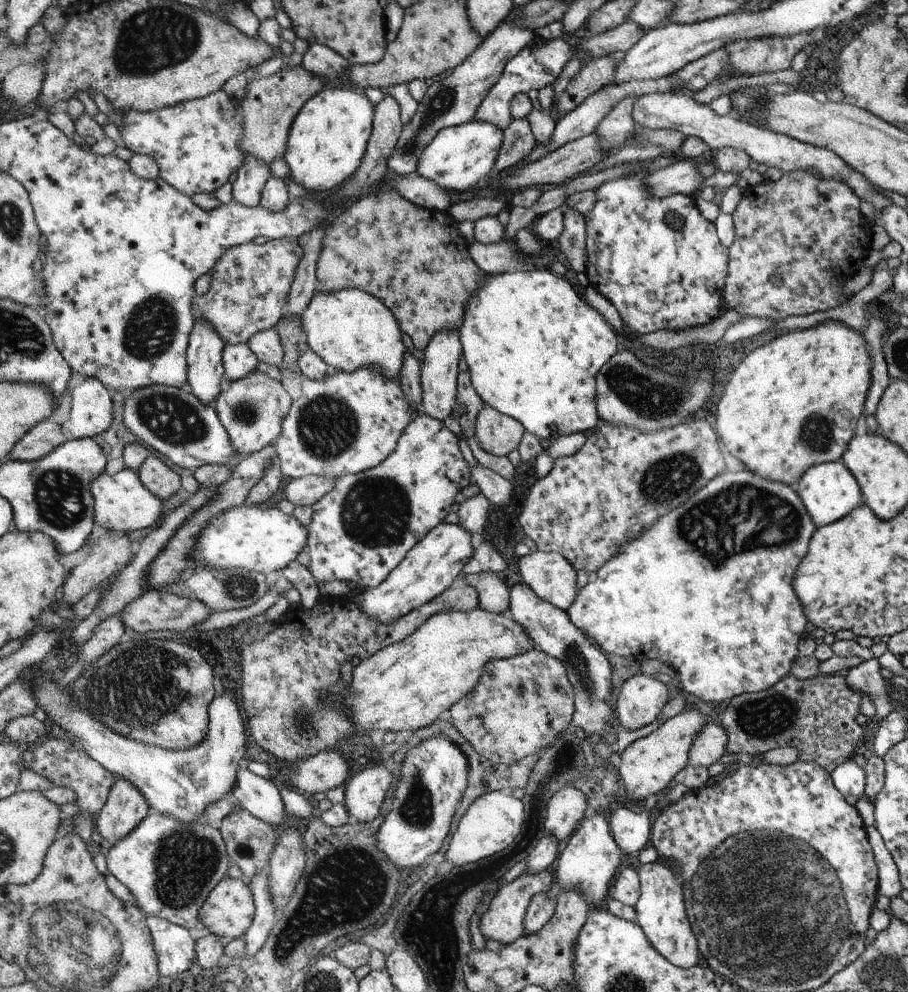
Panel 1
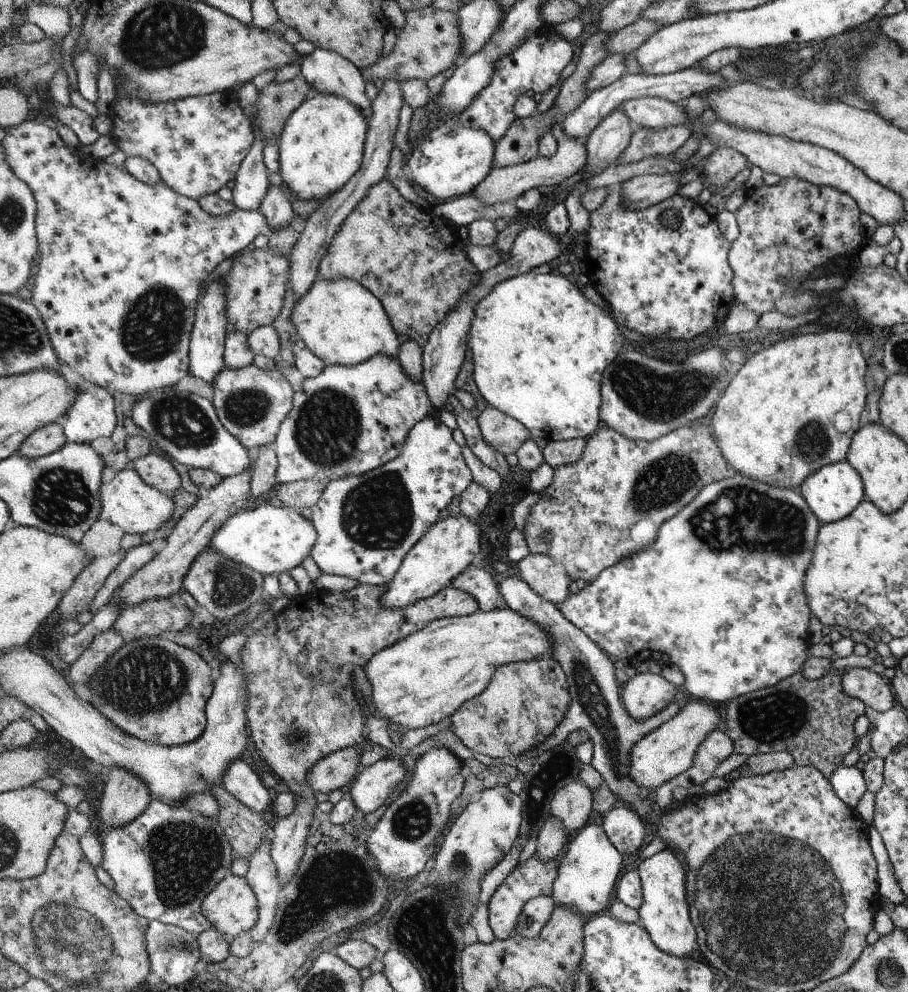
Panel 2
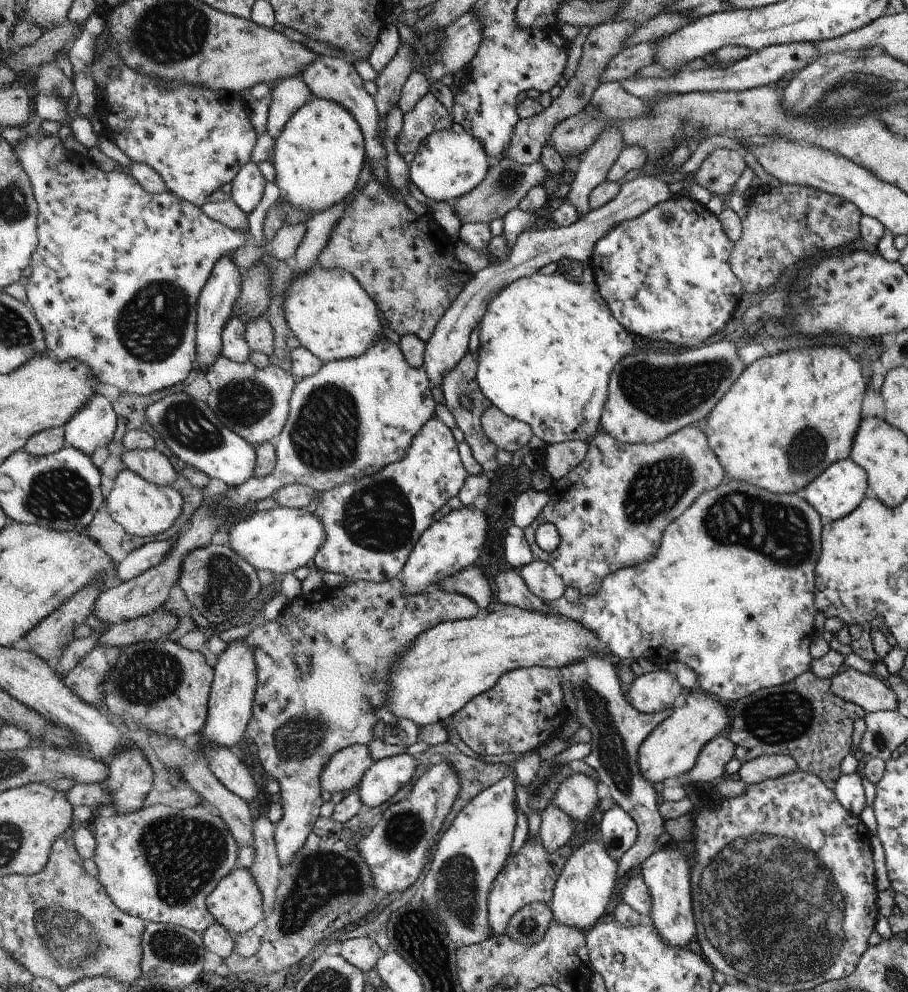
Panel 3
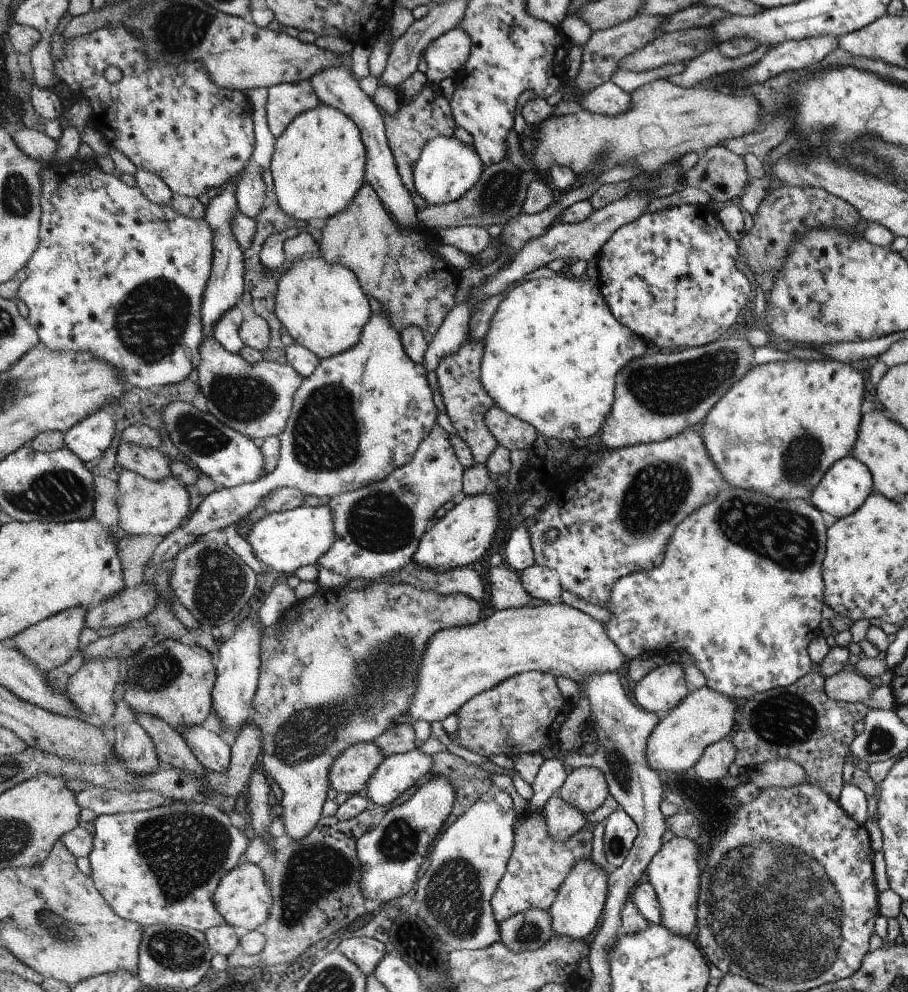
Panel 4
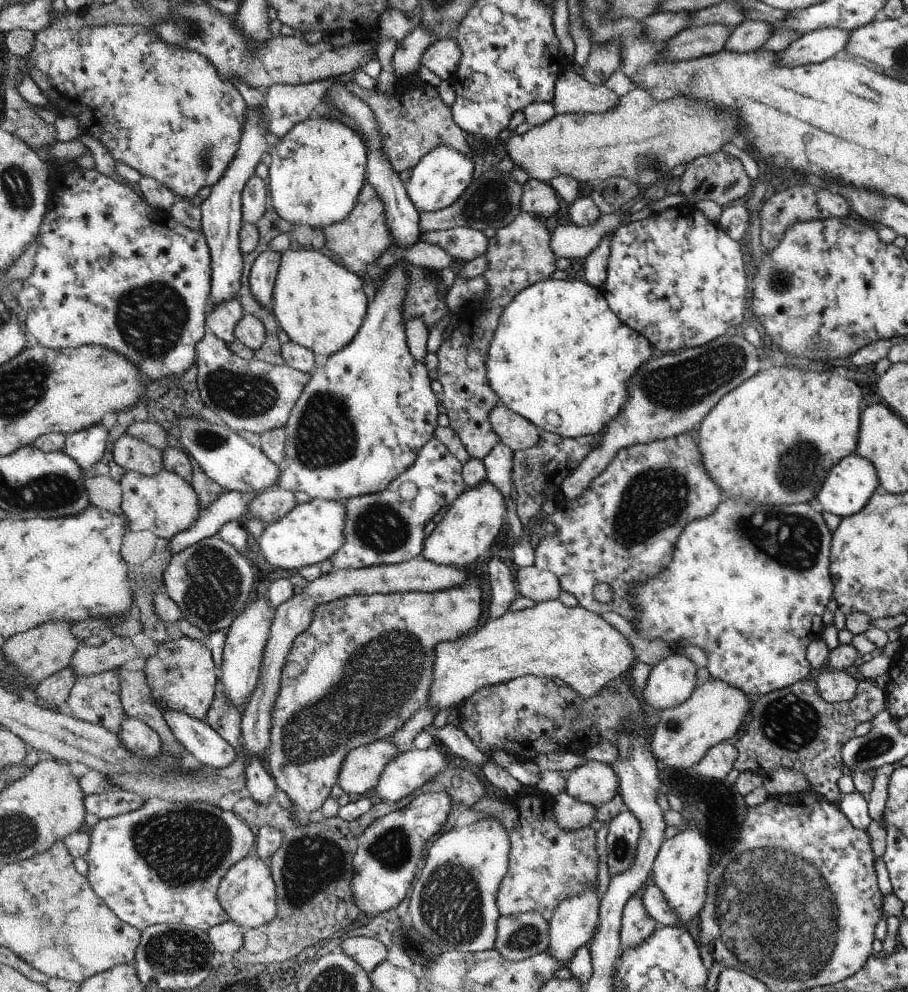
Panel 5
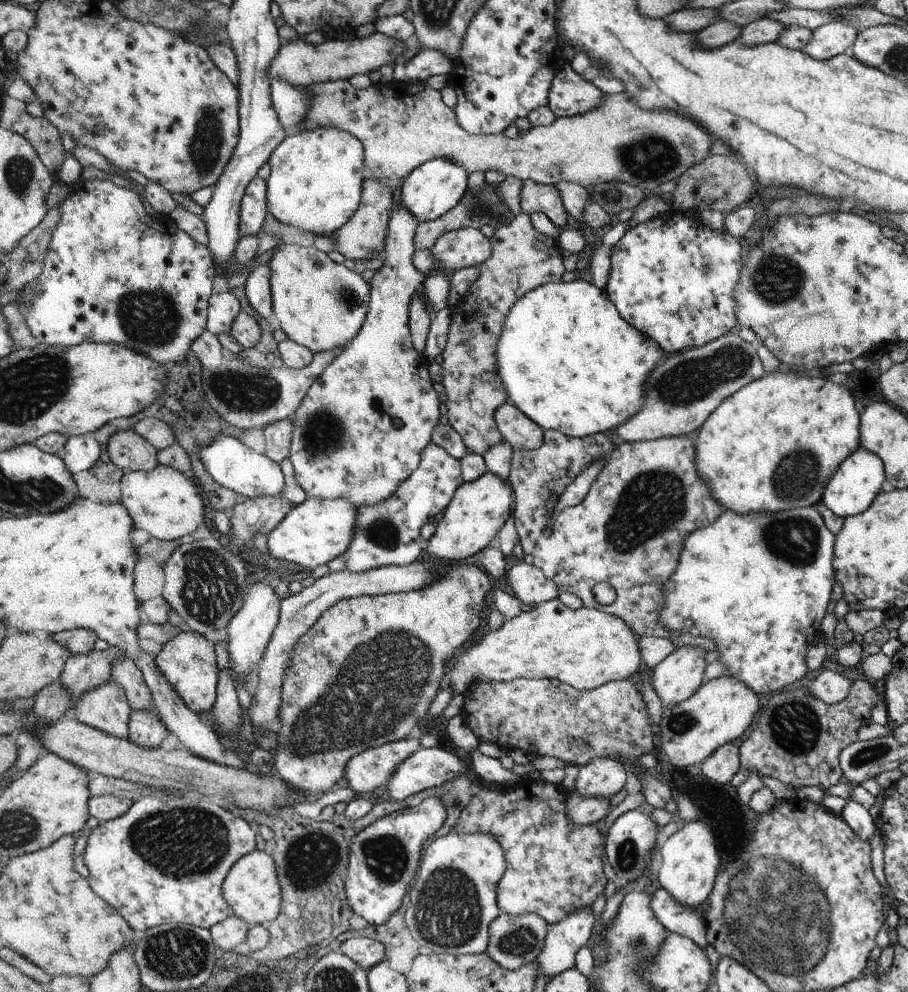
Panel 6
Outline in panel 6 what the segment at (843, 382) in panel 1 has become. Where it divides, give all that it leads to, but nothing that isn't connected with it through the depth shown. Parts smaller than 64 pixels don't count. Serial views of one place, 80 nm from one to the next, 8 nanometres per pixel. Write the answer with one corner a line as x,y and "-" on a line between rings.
778,370
775,374
766,374
758,381
746,385
738,393
722,402
722,405
708,418
701,426
696,436
696,465
701,479
709,485
710,490
714,490
714,500
722,504
723,510
732,511
739,515
752,515
760,512
778,512
778,510
798,509
802,507
812,507
812,504
820,502
837,470
858,447
860,447
861,420
858,420
858,410
854,404
854,396
844,384
836,386
835,377
828,377
822,374
804,374
785,372

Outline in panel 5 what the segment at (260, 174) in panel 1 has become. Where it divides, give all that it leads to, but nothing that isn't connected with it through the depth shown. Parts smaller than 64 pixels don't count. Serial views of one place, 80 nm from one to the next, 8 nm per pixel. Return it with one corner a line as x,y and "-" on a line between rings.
254,176
245,186
243,204
244,223
256,225
264,216
269,204
269,190
262,178

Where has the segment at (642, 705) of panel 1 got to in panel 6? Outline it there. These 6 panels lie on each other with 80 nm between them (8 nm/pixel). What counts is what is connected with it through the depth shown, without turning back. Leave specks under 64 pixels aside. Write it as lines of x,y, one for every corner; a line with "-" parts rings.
684,645
654,667
653,688
664,706
685,701
701,688
706,652
699,646

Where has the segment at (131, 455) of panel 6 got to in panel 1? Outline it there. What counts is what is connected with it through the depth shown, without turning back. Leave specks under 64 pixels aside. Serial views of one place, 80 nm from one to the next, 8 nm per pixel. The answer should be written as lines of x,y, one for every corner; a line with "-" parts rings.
148,456
137,473
144,485
161,498
162,502
180,490
180,476
172,468
168,468
158,456

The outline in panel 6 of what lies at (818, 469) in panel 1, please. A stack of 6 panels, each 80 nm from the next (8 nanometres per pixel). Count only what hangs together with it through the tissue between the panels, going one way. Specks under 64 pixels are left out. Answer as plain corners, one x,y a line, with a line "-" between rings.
858,447
834,474
821,501
842,518
852,517
870,508
874,500
886,488
886,470
882,458
874,451

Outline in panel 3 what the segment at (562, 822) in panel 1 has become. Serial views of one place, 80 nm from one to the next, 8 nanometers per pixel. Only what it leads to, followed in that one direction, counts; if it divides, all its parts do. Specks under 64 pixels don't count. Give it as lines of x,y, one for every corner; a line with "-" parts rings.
573,773
558,786
552,802
569,814
577,824
596,811
600,780
582,773

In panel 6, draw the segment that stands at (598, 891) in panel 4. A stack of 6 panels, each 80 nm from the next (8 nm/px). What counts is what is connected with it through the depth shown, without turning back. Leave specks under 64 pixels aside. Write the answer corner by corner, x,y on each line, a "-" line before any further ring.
585,905
582,909
569,914
564,921
560,921
556,925
550,925
549,936
545,938
544,949
538,956
537,972
540,976
556,976
565,970
575,966
575,954
583,946
589,946
597,931
598,925
595,923
594,914
589,905

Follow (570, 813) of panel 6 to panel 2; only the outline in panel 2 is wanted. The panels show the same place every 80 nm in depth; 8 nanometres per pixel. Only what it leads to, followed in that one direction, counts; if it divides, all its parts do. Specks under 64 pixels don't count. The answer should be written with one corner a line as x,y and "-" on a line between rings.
550,814
548,820
537,834
536,855
543,861
552,860
564,848
564,844
567,842
567,836
564,823
559,818

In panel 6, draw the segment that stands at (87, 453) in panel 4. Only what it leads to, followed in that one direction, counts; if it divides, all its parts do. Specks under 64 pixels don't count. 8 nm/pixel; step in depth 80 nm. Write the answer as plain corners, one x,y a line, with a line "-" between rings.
84,433
68,437
63,454
60,456
68,472
73,474
88,471
102,454
100,443
94,438
93,433

